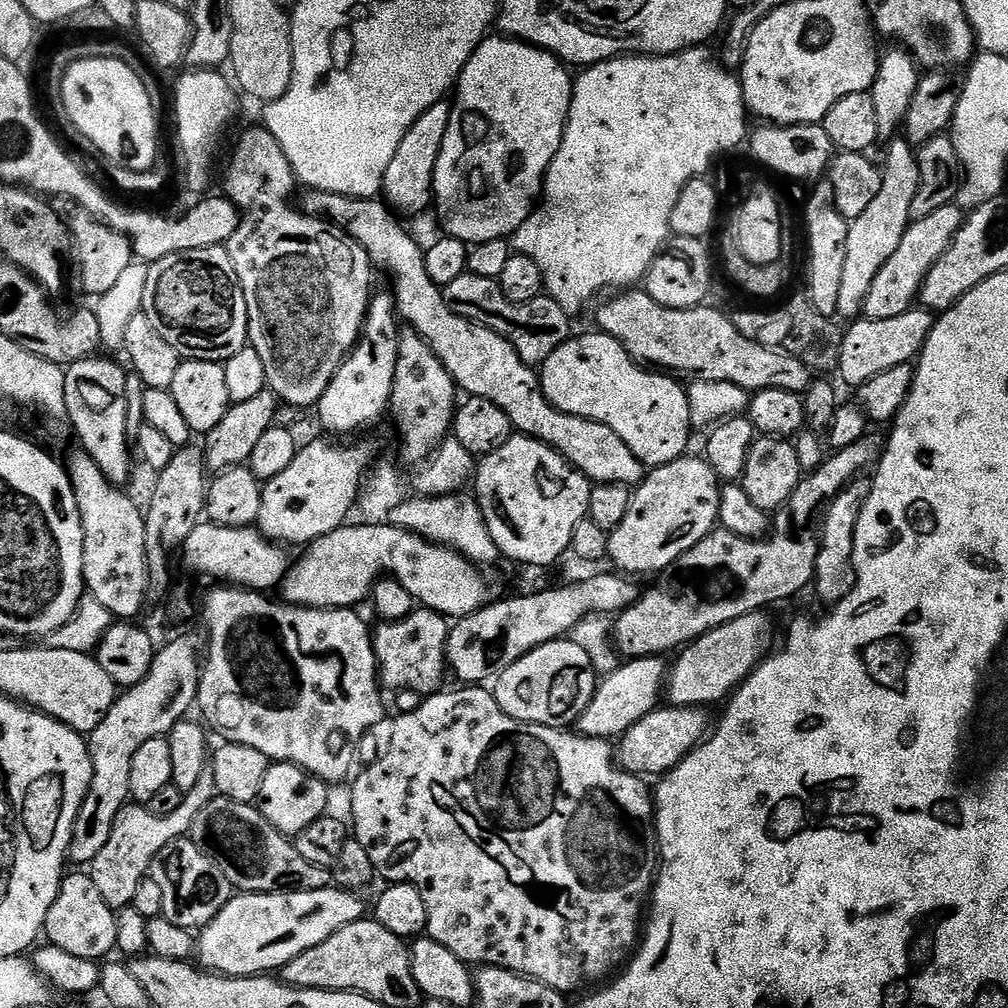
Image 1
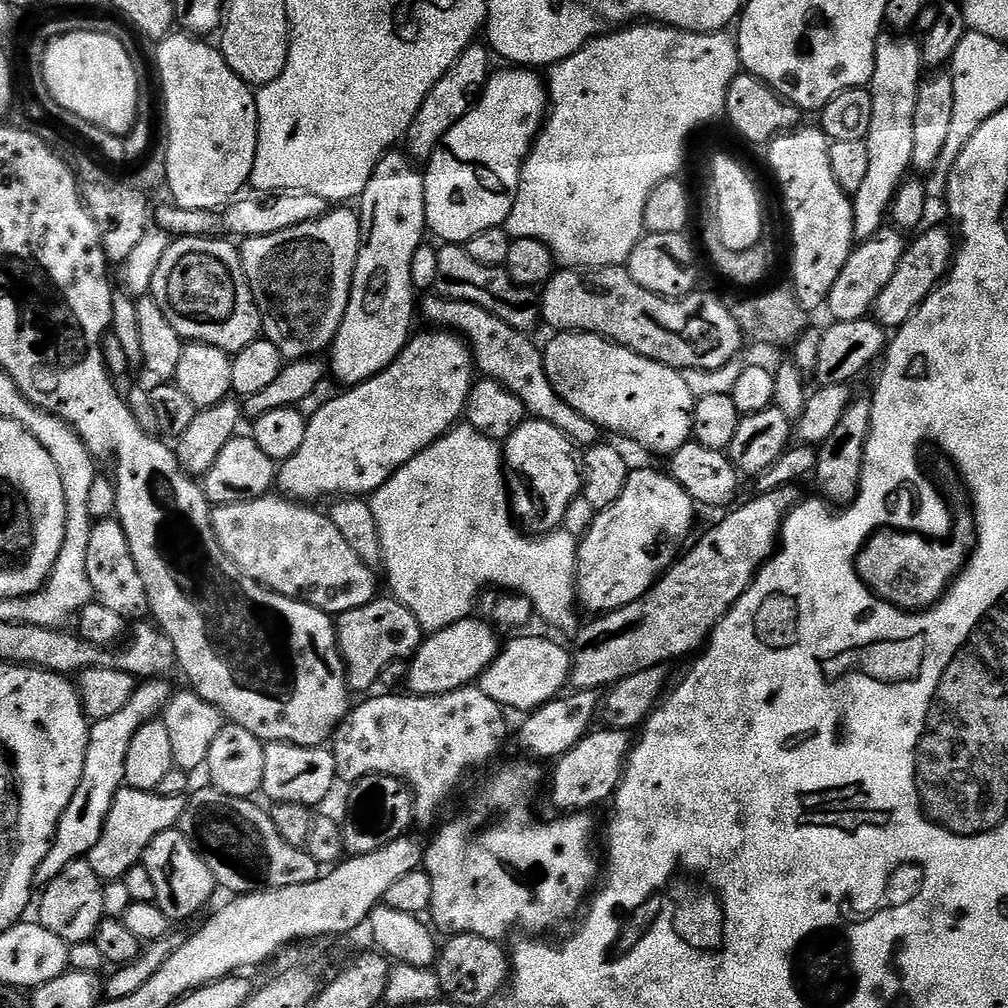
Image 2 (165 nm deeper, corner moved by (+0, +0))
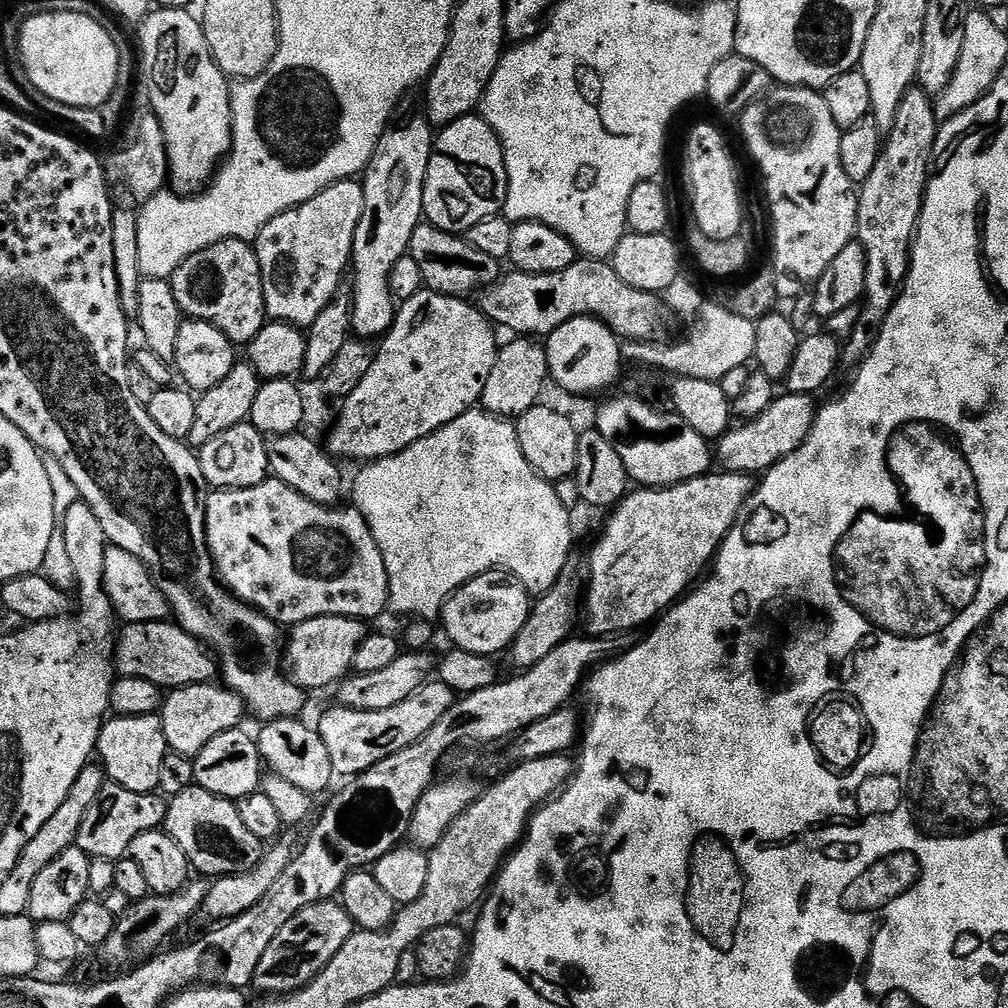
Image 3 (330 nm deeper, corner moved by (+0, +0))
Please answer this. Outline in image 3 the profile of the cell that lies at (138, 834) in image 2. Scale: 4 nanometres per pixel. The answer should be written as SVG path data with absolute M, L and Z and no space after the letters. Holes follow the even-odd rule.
M105 782L94 806L86 810L86 818L82 818L82 826L78 830L75 847L81 848L93 860L125 859L130 850L130 842L138 838L138 834L157 831L163 825L168 813L168 800L163 795L134 794L134 790L126 790L126 786L118 786Z

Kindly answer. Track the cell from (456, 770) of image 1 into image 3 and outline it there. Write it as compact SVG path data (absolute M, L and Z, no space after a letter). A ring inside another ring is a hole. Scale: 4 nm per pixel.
M443 682L423 684L406 702L398 702L398 706L390 706L390 710L350 710L339 706L331 706L320 716L318 731L322 742L326 742L326 751L330 753L333 773L348 772L359 774L369 772L382 758L418 742L450 710L450 706L458 699L457 693Z

